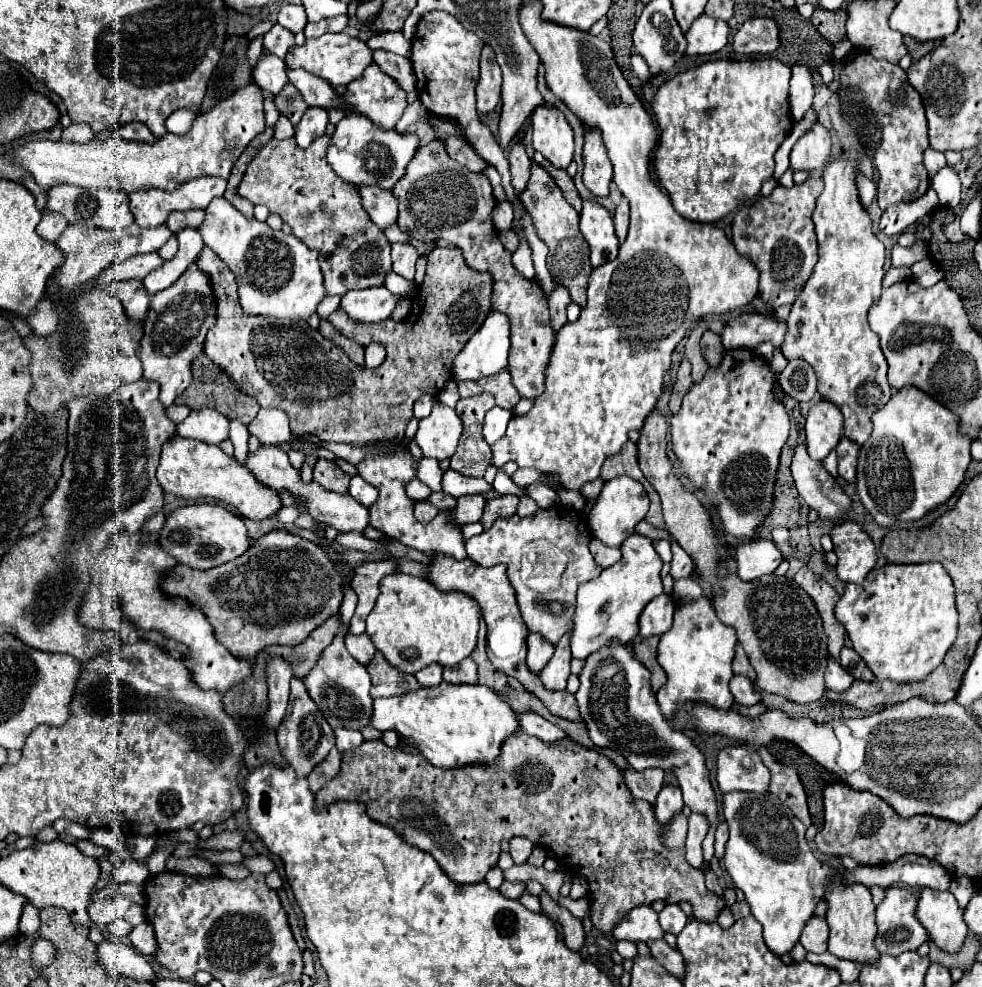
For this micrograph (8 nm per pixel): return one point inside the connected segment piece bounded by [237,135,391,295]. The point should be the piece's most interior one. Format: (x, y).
(324, 210)

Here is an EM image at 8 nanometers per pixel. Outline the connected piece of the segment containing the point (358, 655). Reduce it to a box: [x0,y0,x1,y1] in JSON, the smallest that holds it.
[345,633,375,665]

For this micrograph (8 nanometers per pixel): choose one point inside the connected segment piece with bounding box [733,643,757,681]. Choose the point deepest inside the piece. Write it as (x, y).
(741, 666)

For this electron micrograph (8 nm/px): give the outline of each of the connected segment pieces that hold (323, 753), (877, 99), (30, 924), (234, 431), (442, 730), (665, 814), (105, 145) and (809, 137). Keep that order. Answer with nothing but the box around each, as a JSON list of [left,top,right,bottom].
[[277,679,335,777],[841,53,929,209],[19,903,39,935],[229,421,249,465],[371,685,519,767],[653,785,685,827],[7,85,265,195],[791,123,831,173]]

